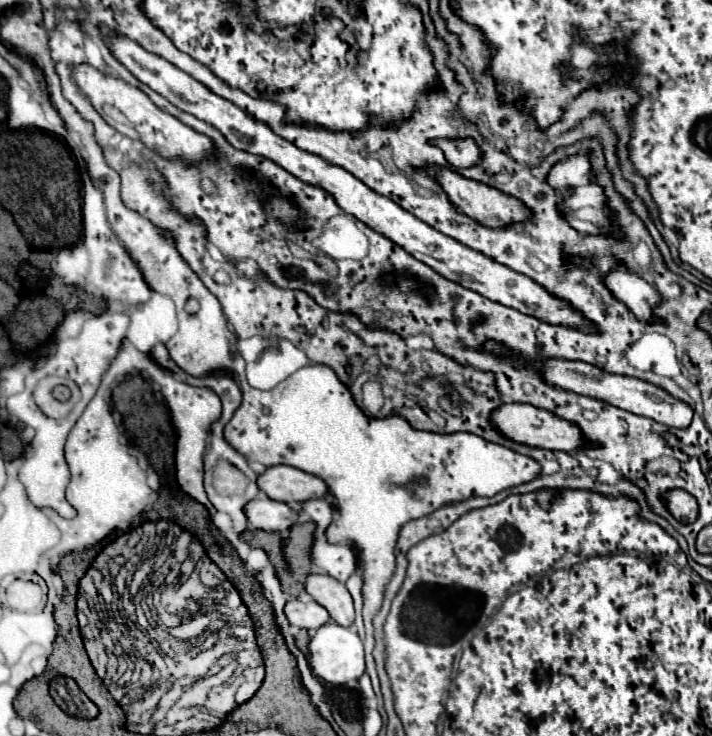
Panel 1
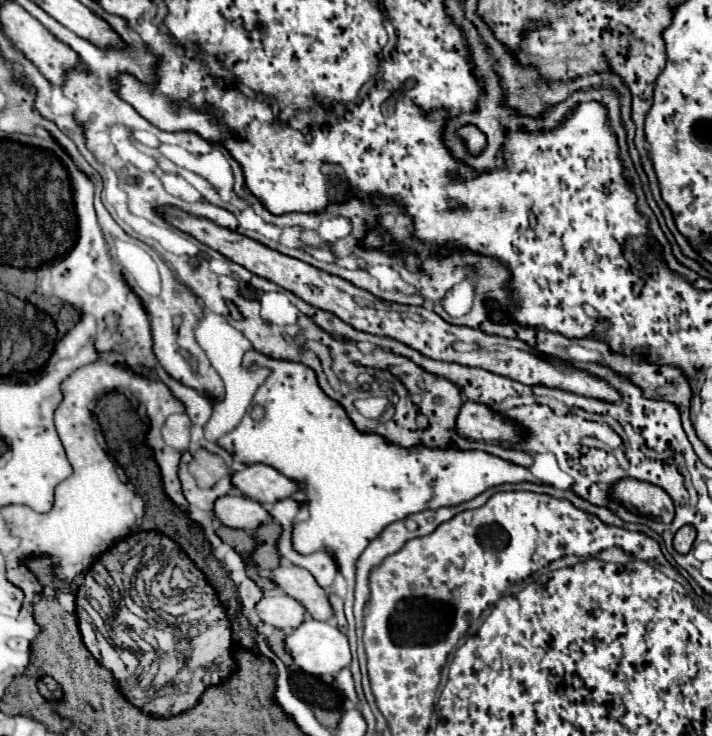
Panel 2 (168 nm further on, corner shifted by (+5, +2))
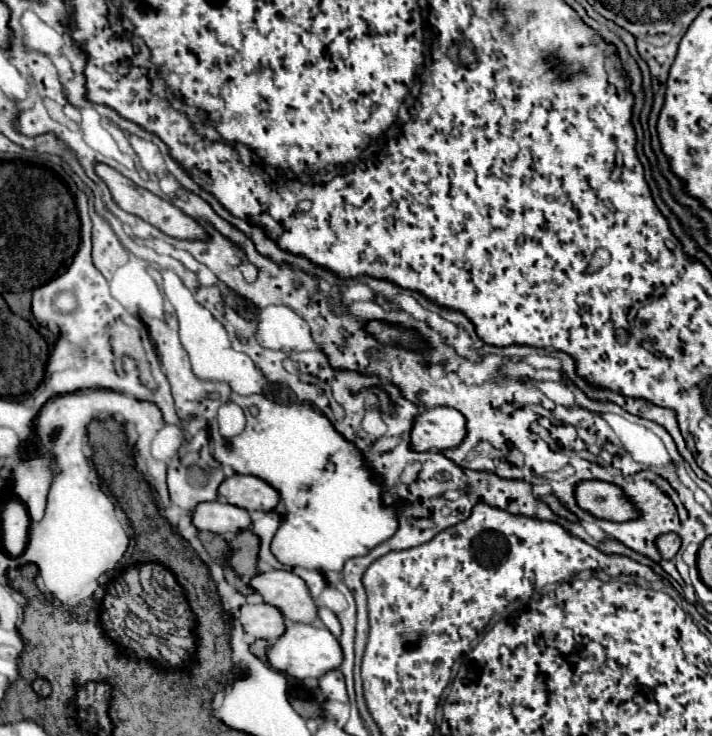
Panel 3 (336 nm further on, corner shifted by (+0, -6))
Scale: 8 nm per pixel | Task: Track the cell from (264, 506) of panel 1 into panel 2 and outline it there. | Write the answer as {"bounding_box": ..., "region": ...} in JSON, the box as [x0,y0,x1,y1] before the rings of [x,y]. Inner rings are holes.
{"bounding_box":[214,489,272,533],"region":[[[236,489],[226,497],[220,497],[214,505],[214,511],[216,511],[216,517],[224,525],[244,529],[246,533],[254,533],[260,525],[272,521],[270,511],[262,503],[258,503],[250,497],[244,497]]]}

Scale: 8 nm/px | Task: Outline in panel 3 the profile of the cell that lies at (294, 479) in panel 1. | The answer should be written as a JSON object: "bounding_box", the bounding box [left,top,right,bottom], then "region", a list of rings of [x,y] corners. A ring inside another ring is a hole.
{"bounding_box":[219,475,279,511],"region":[[[233,475],[219,485],[219,497],[245,511],[271,511],[279,503],[279,493],[251,475]]]}

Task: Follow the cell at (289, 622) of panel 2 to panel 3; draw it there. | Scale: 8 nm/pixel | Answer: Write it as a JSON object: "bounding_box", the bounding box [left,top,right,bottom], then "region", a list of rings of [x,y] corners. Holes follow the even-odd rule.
{"bounding_box":[239,593,285,641],"region":[[[254,593],[246,596],[245,605],[239,609],[239,621],[249,637],[275,641],[285,631],[285,619],[273,605],[265,605],[261,595]]]}

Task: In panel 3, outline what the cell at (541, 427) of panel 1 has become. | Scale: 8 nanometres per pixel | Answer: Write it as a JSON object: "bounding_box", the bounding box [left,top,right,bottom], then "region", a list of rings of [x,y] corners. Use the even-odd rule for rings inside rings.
{"bounding_box":[409,407,465,451],"region":[[[449,407],[421,411],[411,427],[409,447],[413,451],[451,449],[465,437],[465,417]]]}

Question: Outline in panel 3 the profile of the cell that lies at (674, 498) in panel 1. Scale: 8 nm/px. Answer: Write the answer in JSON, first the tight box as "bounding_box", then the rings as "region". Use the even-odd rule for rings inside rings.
{"bounding_box":[575,481,639,521],"region":[[[581,481],[575,487],[577,505],[597,519],[627,521],[639,517],[637,509],[627,501],[621,489],[605,481]]]}

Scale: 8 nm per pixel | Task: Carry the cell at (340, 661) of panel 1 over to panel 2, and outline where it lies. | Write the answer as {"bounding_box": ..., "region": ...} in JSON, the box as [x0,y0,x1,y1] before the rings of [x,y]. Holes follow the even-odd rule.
{"bounding_box":[286,617,352,681],"region":[[[306,617],[304,623],[286,637],[286,647],[290,649],[290,653],[294,657],[294,663],[302,671],[306,671],[310,675],[316,675],[316,677],[322,677],[326,681],[332,681],[336,673],[340,673],[344,667],[348,667],[352,663],[348,637],[334,623],[316,621],[312,617]]]}

